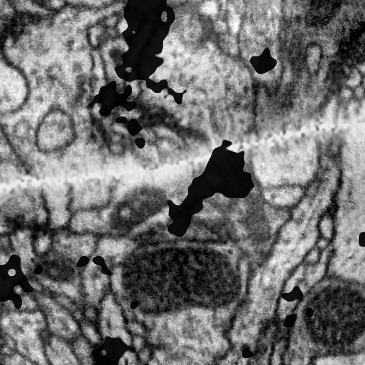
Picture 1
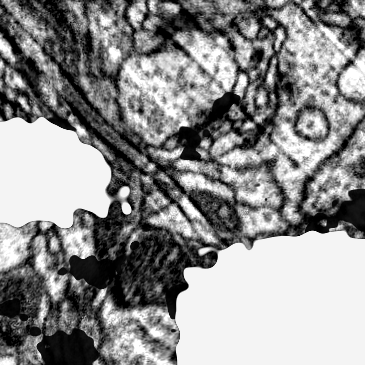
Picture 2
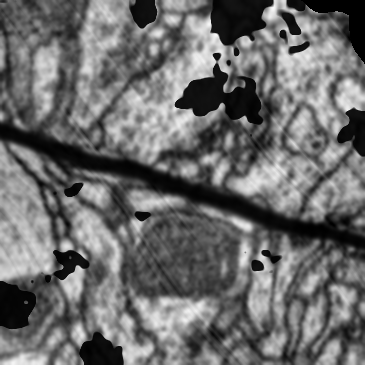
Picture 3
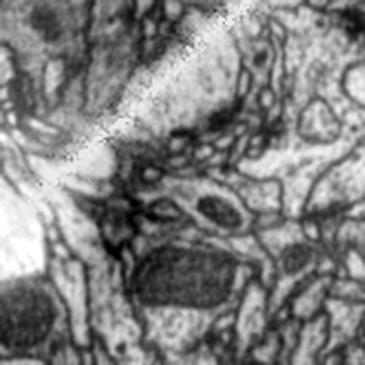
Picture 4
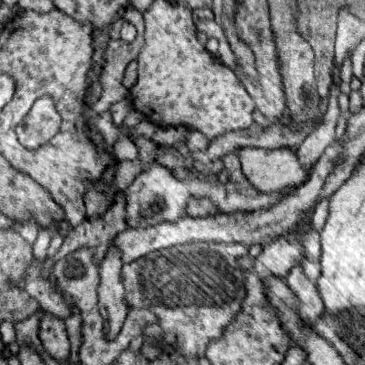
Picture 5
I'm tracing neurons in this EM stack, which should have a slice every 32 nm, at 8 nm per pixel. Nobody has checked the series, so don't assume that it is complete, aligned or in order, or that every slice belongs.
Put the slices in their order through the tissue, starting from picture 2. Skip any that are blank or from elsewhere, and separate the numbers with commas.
2, 1, 4, 3, 5

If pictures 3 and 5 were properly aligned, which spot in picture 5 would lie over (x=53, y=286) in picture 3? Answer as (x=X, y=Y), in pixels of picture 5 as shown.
(x=329, y=311)

